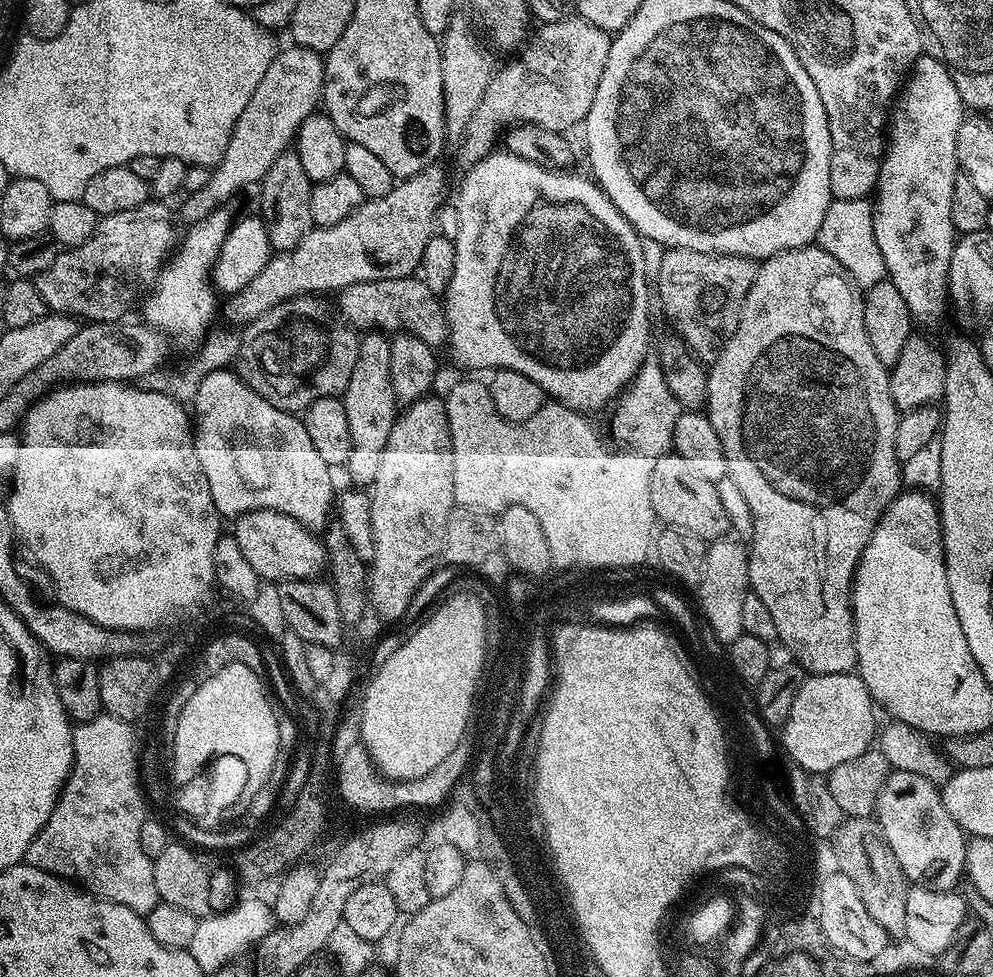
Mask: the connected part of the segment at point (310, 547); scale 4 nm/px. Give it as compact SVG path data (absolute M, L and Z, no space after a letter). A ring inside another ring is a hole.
M259 508L235 517L234 535L242 554L260 575L261 581L306 580L321 575L326 564L326 553L321 537L302 522L269 508Z

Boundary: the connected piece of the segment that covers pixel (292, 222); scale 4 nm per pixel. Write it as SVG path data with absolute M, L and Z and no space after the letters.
M294 150L278 154L274 158L274 166L266 170L264 179L258 185L260 191L259 215L267 221L268 237L273 253L290 252L314 227L310 218L310 194L313 181L302 167L302 158Z

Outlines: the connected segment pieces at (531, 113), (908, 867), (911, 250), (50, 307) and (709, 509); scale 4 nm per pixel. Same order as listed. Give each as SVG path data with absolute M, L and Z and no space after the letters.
M571 14L565 20L561 18L552 18L547 22L539 25L540 29L536 33L533 31L527 37L526 43L515 53L516 60L512 60L504 69L497 71L490 83L486 86L486 94L482 94L482 102L478 102L478 110L474 110L474 114L470 117L470 123L466 126L466 134L459 137L460 144L460 160L464 166L477 164L479 160L485 160L487 156L497 147L498 137L509 126L514 124L533 124L534 126L542 126L542 130L554 130L555 132L571 133L571 128L583 125L584 119L590 114L590 106L594 106L594 94L598 94L598 82L602 78L602 70L606 70L606 58L610 54L610 46L613 42L613 37L607 32L598 30L598 26L594 26L590 22L586 22L579 14Z
M889 771L878 794L874 819L909 882L943 892L957 887L956 883L965 875L966 833L946 814L935 783L922 774Z
M920 55L890 108L887 148L884 159L880 161L880 177L875 186L872 210L874 238L886 262L887 279L898 286L917 325L938 323L949 297L948 271L958 239L958 233L952 226L952 191L958 175L956 143L958 126L964 121L965 115L966 104L962 99L961 85L950 75L948 67L933 56Z
M149 202L139 204L134 210L122 210L118 214L110 214L97 223L94 234L86 242L82 242L82 246L60 250L60 253L49 262L48 269L34 280L37 293L47 311L59 314L61 317L77 316L80 322L94 324L123 321L127 317L124 315L135 306L136 299L138 299L138 304L141 297L155 284L161 268L177 251L176 224L178 225L178 220L173 209L171 212L168 207L169 205L164 202Z
M675 450L658 456L652 464L650 506L661 525L686 530L705 542L723 540L729 535L730 517L718 498L715 483L702 478L695 470L690 470L686 458L679 456Z

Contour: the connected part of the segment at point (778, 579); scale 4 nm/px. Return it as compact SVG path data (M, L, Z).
M819 246L795 248L768 257L757 267L754 286L746 294L738 330L724 343L719 356L711 361L707 369L708 398L706 415L714 426L726 454L728 474L735 485L742 490L747 505L753 512L754 530L748 548L748 587L762 598L762 602L774 617L774 626L778 626L779 643L784 643L793 652L795 663L813 676L822 674L842 674L852 672L856 666L856 631L852 617L852 579L862 550L874 534L874 526L890 506L890 502L902 491L902 461L896 456L894 438L898 434L898 422L901 413L890 394L888 381L889 369L878 362L870 338L866 338L864 321L864 292L846 274L846 266L826 254Z

